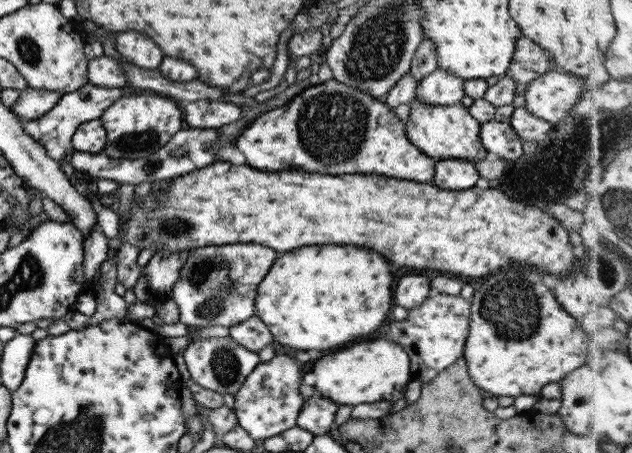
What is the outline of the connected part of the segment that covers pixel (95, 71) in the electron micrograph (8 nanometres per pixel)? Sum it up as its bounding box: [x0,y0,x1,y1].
[88,55,129,89]

